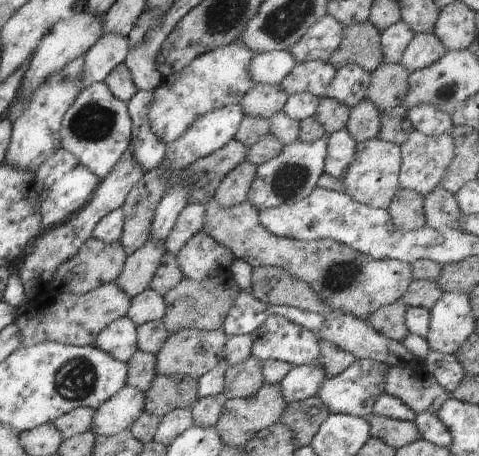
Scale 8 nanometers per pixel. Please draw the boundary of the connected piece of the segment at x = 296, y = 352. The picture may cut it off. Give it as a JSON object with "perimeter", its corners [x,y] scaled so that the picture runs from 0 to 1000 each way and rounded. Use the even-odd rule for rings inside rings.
{"perimeter":[[[566,691],[557,695],[557,702],[524,728],[524,741],[528,741],[526,779],[532,785],[541,785],[545,792],[557,789],[587,789],[599,794],[610,805],[637,803],[637,798],[649,798],[649,803],[672,803],[672,781],[668,770],[668,752],[664,741],[641,719],[612,711],[587,691]]]}

